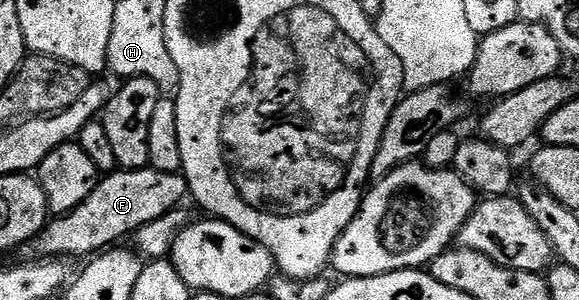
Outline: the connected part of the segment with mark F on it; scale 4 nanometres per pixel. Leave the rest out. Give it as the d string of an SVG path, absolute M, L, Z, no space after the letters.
M151 168L142 170L117 169L115 172L101 177L100 181L96 183L94 192L90 192L90 196L86 196L86 200L82 200L82 204L78 204L78 208L53 217L44 229L31 242L27 243L26 250L32 253L29 255L40 260L69 260L68 258L84 257L87 259L89 256L95 256L115 247L119 243L116 242L119 238L124 238L127 234L128 237L135 235L136 231L141 230L146 224L166 216L183 203L180 202L183 198L187 199L188 197L187 180L182 173L158 172Z

